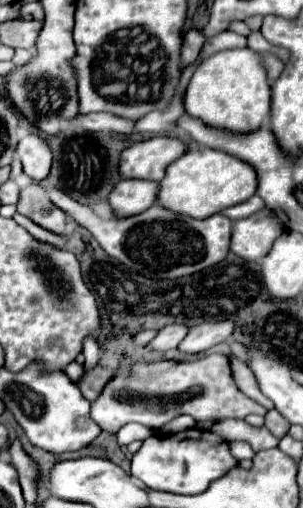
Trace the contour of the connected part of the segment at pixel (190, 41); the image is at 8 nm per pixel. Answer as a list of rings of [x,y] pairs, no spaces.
[[[190,29],[190,31],[184,35],[182,51],[180,51],[180,69],[182,69],[182,71],[196,61],[202,43],[204,43],[204,35],[202,35],[200,31],[196,31],[196,29]]]

